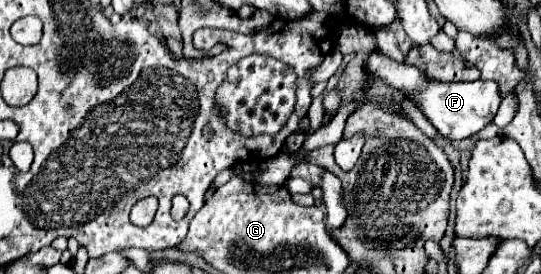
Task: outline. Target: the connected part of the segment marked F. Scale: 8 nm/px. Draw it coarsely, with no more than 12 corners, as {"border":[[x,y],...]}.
{"border":[[373,50],[369,76],[405,94],[447,140],[497,114],[495,82],[439,82]]}

